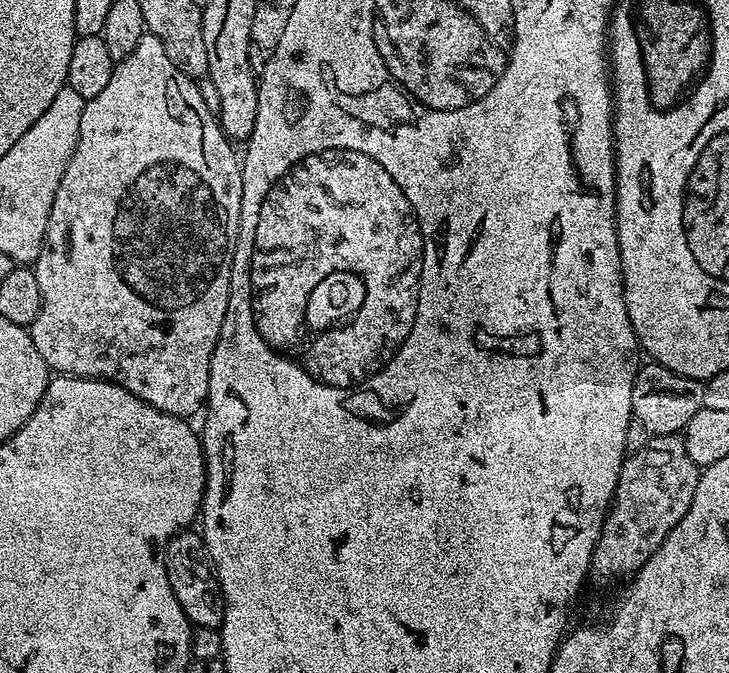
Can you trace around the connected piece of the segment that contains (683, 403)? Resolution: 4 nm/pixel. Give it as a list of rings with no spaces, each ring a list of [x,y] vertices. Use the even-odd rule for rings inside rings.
[[[655,362],[641,367],[632,384],[632,415],[648,431],[649,437],[675,436],[683,433],[684,427],[704,407],[704,384],[701,381],[674,374],[666,366]]]

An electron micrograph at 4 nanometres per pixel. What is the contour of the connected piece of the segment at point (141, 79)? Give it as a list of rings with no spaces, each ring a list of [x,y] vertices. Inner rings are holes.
[[[145,34],[131,54],[113,67],[110,82],[102,89],[102,94],[87,101],[82,110],[80,137],[52,203],[44,247],[34,262],[38,290],[42,290],[42,306],[38,310],[38,318],[30,325],[30,331],[34,346],[38,346],[38,354],[42,354],[53,373],[111,380],[130,390],[130,394],[142,402],[171,416],[192,418],[199,408],[201,411],[205,407],[210,386],[210,362],[226,318],[228,290],[232,287],[232,259],[236,239],[240,236],[244,193],[242,164],[238,152],[236,156],[231,147],[235,148],[220,129],[217,113],[206,110],[199,83],[193,77],[182,74],[182,70],[170,62],[170,54],[166,54],[166,46],[162,46],[157,36]]]

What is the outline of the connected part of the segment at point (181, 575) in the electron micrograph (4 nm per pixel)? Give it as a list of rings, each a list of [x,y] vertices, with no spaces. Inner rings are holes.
[[[192,531],[177,532],[166,545],[170,590],[174,590],[174,598],[178,598],[192,625],[196,628],[219,628],[224,620],[224,596],[220,593],[220,583],[216,581],[216,571],[212,568],[212,559],[208,557],[203,535]]]

